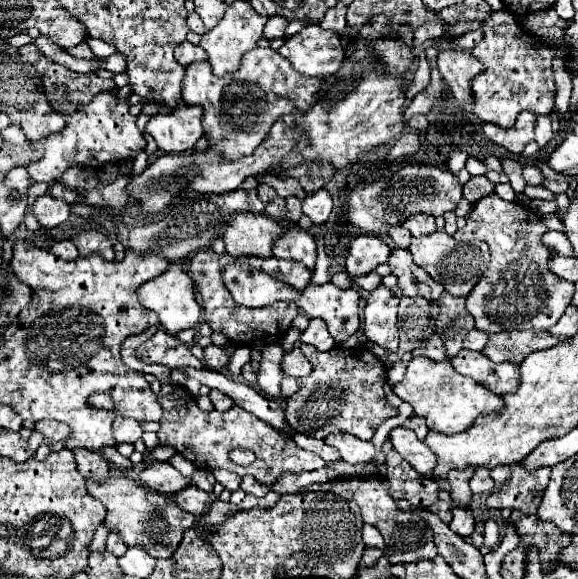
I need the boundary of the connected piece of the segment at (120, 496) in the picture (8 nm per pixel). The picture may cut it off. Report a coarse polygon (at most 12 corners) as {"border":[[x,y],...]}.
{"border":[[131,478],[87,492],[127,546],[171,558],[185,528],[157,510],[163,494]]}

